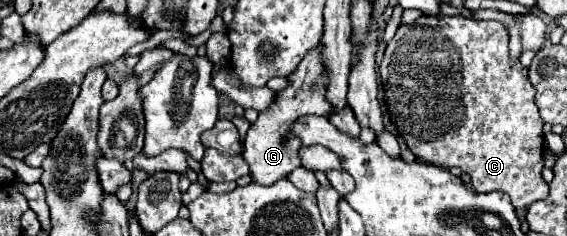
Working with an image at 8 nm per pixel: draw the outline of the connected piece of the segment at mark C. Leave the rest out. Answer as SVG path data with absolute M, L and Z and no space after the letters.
M421 16L417 18L413 24L405 24L399 26L395 36L387 42L385 54L383 54L383 62L379 66L379 74L383 80L383 88L385 88L385 104L389 110L389 118L395 124L397 132L403 136L405 144L409 146L409 150L427 164L439 166L439 168L451 168L457 166L463 172L467 172L471 176L471 184L477 192L493 192L493 190L501 190L511 198L511 204L515 208L529 208L533 202L537 200L545 200L549 196L549 184L543 180L541 170L543 170L543 154L545 154L545 140L543 140L543 120L537 112L537 104L535 104L535 90L529 84L527 78L527 68L521 66L519 60L513 60L509 56L509 34L505 30L505 26L501 22L495 20L475 20L468 19L465 16Z

